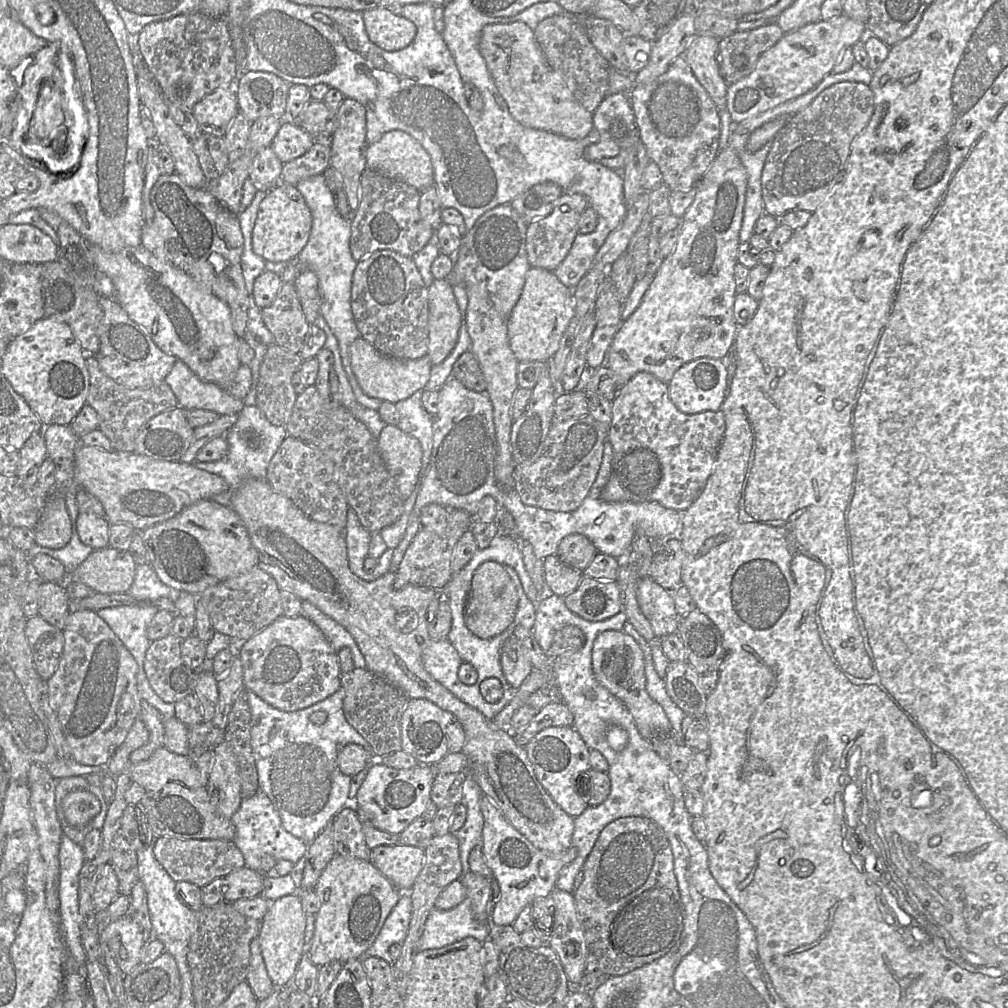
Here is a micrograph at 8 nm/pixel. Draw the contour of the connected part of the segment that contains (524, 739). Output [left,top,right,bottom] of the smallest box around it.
[513,701,573,747]

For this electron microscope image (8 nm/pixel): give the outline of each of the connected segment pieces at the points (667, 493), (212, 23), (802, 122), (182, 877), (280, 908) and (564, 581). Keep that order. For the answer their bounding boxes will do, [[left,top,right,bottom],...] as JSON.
[[601,372,724,512],[134,12,236,111],[761,82,874,219],[153,838,245,888],[259,893,307,988],[543,554,583,597]]

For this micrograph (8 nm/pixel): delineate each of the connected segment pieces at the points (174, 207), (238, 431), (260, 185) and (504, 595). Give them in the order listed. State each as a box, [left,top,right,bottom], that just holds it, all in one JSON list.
[[141,173,249,339],[194,405,288,507],[249,147,283,192],[464,561,517,639]]

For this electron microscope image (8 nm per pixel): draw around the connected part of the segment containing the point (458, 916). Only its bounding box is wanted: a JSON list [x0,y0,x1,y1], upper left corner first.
[418,898,489,950]

